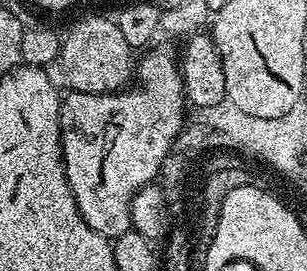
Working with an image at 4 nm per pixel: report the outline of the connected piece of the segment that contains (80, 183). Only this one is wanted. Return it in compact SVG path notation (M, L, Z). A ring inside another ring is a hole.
M149 51L136 63L138 87L131 86L103 95L70 91L68 97L62 99L62 160L72 197L76 197L76 205L88 229L96 229L96 233L111 241L120 237L120 233L131 230L130 211L134 207L134 198L140 188L159 178L162 163L175 149L178 135L184 128L182 110L187 110L188 103L182 90L179 60L175 52L173 55L170 51Z

